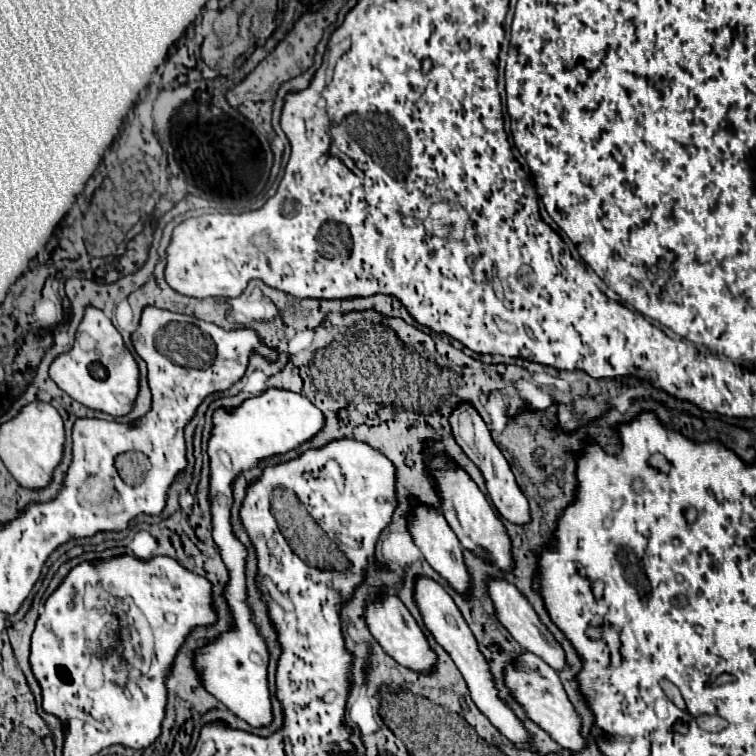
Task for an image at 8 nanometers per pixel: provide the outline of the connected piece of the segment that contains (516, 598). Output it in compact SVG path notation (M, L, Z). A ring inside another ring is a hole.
M490 576L486 580L486 588L488 588L488 596L494 604L494 612L496 618L502 622L502 626L506 626L506 630L510 630L512 638L516 642L520 642L526 650L538 654L546 664L550 664L554 670L562 670L564 668L564 652L560 648L560 644L554 640L554 636L546 630L546 626L538 620L536 612L532 610L532 606L528 604L528 600L516 590L514 584L502 580L502 578L494 578Z

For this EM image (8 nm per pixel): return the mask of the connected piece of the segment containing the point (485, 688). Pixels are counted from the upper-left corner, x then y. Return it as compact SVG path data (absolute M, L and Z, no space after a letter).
M418 576L416 578L416 584L414 584L414 602L420 610L420 616L424 620L424 626L428 628L428 632L434 636L434 640L450 654L450 658L454 660L454 664L458 666L458 670L462 672L468 688L470 688L470 696L472 700L476 702L476 706L488 716L488 720L508 738L512 740L516 746L524 748L528 744L528 738L530 734L524 730L522 722L512 714L512 710L508 710L508 706L504 702L498 700L496 696L496 688L494 688L494 682L492 682L492 676L490 676L490 670L488 670L488 664L484 660L484 656L480 654L478 650L478 644L468 628L468 624L464 622L458 606L454 604L454 600L450 598L450 594L438 584L434 582L432 578L428 576Z

